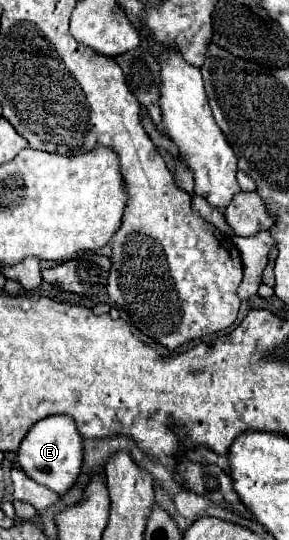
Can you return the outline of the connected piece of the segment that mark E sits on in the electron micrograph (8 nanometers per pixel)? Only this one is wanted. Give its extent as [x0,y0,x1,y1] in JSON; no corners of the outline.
[17,415,83,495]

